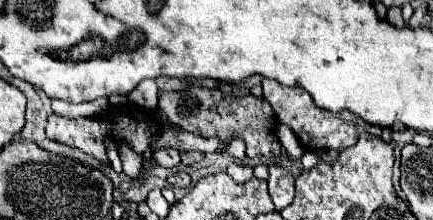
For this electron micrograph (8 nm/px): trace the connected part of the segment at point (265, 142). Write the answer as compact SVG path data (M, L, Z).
M194 88L194 90L182 90L182 92L164 92L158 100L158 108L168 116L168 120L186 132L196 132L204 138L216 136L218 140L228 138L242 138L246 142L246 156L280 156L280 142L274 134L276 128L276 116L272 112L272 106L264 98L254 98L250 94L244 96L226 96L220 90L208 90L208 88Z

